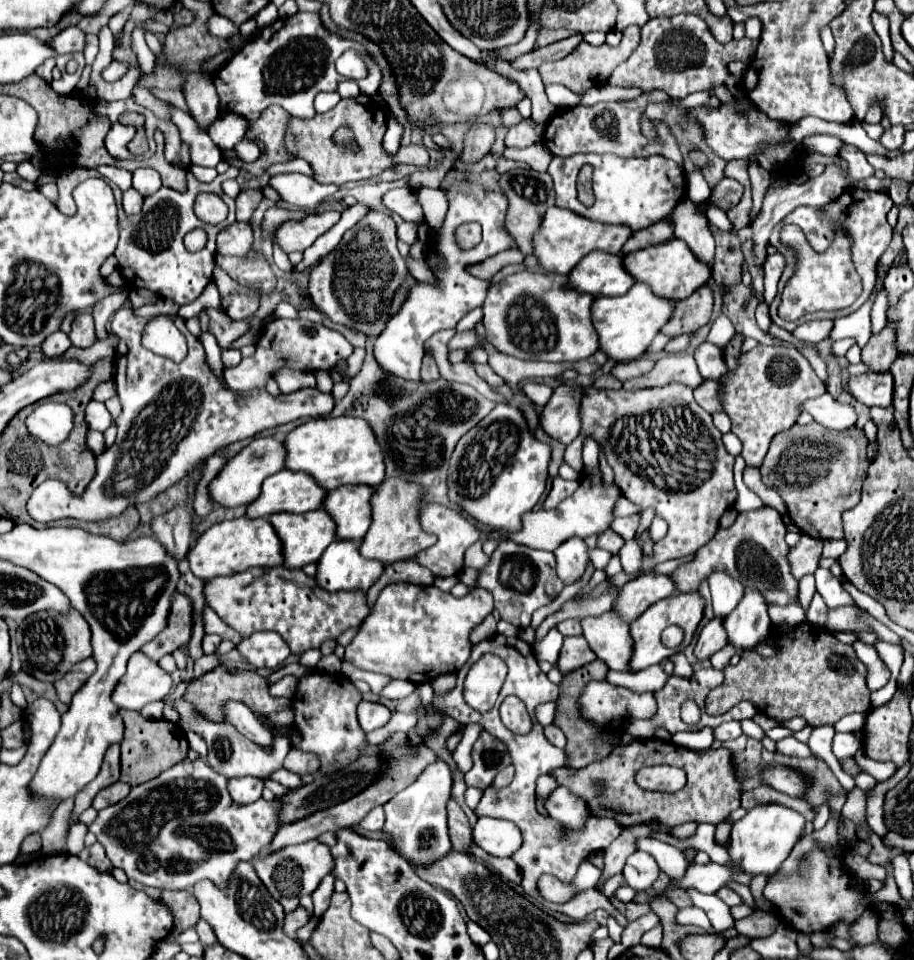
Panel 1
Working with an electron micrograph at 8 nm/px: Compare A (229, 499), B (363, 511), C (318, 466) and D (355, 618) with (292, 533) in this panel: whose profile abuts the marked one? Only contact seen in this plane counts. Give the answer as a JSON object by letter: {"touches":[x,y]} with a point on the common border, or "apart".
{"A":"apart","B":{"touches":[331,519]},"C":"apart","D":{"touches":[290,568]}}

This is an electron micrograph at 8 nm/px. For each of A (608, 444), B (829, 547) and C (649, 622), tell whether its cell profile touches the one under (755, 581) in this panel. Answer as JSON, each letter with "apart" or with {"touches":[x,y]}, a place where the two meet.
{"A":{"touches":[706,542]},"B":"apart","C":{"touches":[687,592]}}

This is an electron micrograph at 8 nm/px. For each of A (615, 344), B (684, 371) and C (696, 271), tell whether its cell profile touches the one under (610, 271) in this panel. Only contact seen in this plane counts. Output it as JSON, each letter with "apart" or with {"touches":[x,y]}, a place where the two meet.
{"A":{"touches":[618,295]},"B":"apart","C":{"touches":[626,269]}}

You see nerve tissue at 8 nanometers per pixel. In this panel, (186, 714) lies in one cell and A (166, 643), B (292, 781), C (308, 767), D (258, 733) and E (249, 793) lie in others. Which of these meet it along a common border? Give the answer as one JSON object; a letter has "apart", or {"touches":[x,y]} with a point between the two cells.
{"A":"apart","B":{"touches":[274,772]},"C":{"touches":[284,758]},"D":{"touches":[249,738]},"E":{"touches":[245,776]}}

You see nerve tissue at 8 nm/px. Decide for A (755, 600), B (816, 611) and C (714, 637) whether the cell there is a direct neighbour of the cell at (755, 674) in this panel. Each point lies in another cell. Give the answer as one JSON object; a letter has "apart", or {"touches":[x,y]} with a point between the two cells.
{"A":{"touches":[769,634]},"B":{"touches":[817,626]},"C":"apart"}

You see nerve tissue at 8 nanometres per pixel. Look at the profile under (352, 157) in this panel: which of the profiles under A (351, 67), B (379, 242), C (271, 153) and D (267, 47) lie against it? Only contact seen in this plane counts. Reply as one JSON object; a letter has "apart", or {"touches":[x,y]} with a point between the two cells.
{"A":"apart","B":"apart","C":{"touches":[286,141]},"D":{"touches":[305,119]}}

